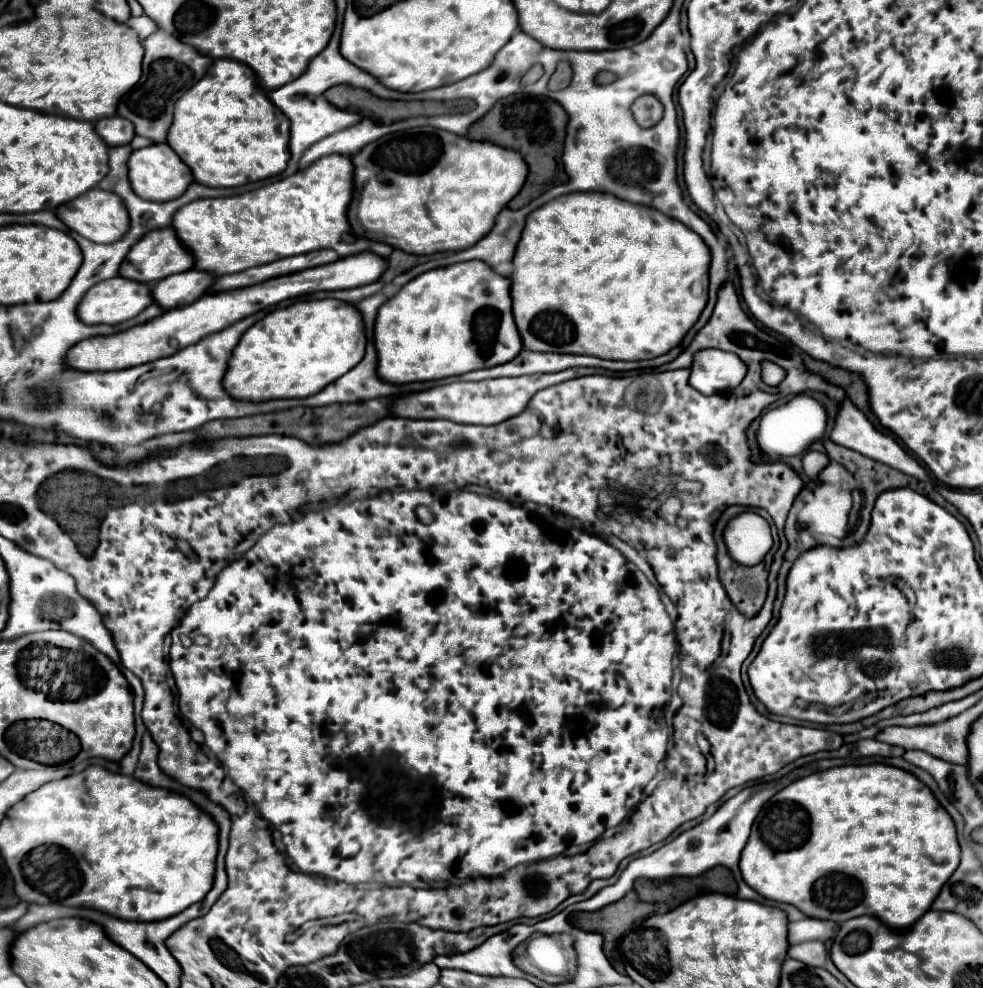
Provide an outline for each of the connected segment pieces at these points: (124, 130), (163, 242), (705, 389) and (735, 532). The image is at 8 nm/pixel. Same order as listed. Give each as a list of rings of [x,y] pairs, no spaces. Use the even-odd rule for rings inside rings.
[[[120,115],[98,119],[94,129],[104,139],[104,143],[108,147],[128,145],[132,141],[132,137],[134,137],[134,125],[128,119],[122,119]]]
[[[166,227],[146,233],[130,249],[120,267],[120,275],[140,283],[152,283],[186,269],[190,269],[190,255],[182,251],[182,243],[174,239],[174,231]]]
[[[704,349],[694,355],[690,385],[700,393],[714,395],[736,389],[746,377],[746,363],[738,355],[722,349]]]
[[[744,511],[732,517],[726,523],[722,537],[726,539],[726,549],[730,551],[730,557],[744,567],[760,563],[772,547],[768,521],[752,511]]]

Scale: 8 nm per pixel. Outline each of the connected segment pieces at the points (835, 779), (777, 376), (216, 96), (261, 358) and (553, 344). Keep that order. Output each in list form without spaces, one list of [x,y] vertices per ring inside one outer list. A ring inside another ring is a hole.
[[[872,763],[872,765],[844,765],[844,767],[834,767],[828,771],[818,771],[814,775],[796,779],[790,785],[786,785],[782,791],[778,791],[762,807],[762,811],[758,813],[758,817],[752,825],[752,833],[742,851],[740,869],[742,869],[744,881],[754,891],[758,891],[762,897],[768,897],[768,899],[780,901],[780,903],[790,903],[790,905],[798,907],[802,913],[806,913],[808,917],[844,923],[852,917],[872,913],[874,917],[878,917],[882,923],[886,923],[890,927],[910,927],[930,909],[942,883],[946,883],[946,879],[958,867],[958,859],[960,859],[960,845],[958,845],[954,821],[948,815],[948,811],[936,801],[932,791],[918,777],[914,777],[912,773],[908,773],[904,769],[884,765],[884,763]]]
[[[762,363],[762,381],[766,385],[780,385],[780,381],[786,377],[786,371],[782,371],[776,363]]]
[[[216,59],[210,71],[178,99],[174,107],[174,121],[168,131],[168,145],[192,169],[192,175],[198,183],[206,183],[208,187],[238,187],[250,181],[280,175],[286,169],[290,159],[288,135],[290,121],[268,99],[254,71],[238,61]]]
[[[338,299],[298,301],[254,323],[228,361],[224,387],[234,399],[266,401],[308,397],[348,373],[366,353],[362,313]]]
[[[586,191],[586,193],[568,193],[562,197],[556,197],[548,201],[546,205],[534,209],[526,217],[526,227],[522,231],[522,239],[518,243],[516,255],[514,255],[514,271],[510,275],[512,287],[512,313],[514,321],[518,325],[524,349],[530,351],[552,351],[552,353],[576,353],[576,355],[594,355],[600,359],[624,359],[624,361],[642,361],[642,359],[654,359],[662,353],[668,353],[676,345],[682,343],[684,335],[692,329],[692,325],[698,321],[698,315],[706,307],[706,267],[710,267],[710,253],[706,251],[706,245],[694,231],[690,231],[686,225],[678,223],[676,219],[670,219],[662,215],[660,211],[630,203],[624,199],[618,199],[614,195],[602,193],[602,191]]]

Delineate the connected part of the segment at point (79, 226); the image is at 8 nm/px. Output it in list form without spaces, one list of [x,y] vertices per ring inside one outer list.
[[[100,187],[90,189],[88,193],[80,195],[78,199],[72,199],[70,203],[64,203],[56,209],[60,221],[64,221],[72,231],[80,233],[82,237],[94,241],[94,243],[114,243],[126,235],[130,229],[130,217],[126,215],[126,207],[118,195],[104,191]]]

